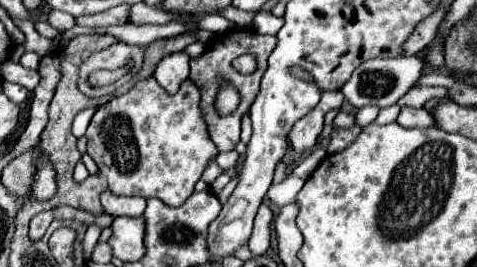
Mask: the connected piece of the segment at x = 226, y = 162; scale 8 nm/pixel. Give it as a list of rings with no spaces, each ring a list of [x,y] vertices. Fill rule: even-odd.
[[[226,151],[226,153],[220,153],[216,157],[216,163],[222,167],[222,169],[234,169],[236,167],[236,161],[238,161],[238,153],[236,151]]]

